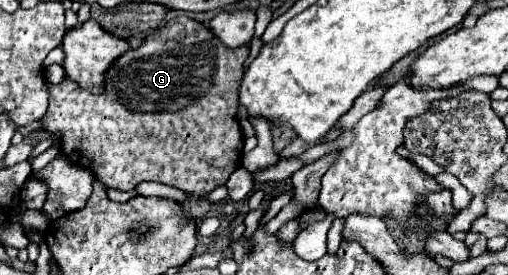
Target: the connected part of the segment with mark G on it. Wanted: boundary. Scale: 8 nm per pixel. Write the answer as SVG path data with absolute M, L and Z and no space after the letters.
M175 17L165 27L145 37L137 49L125 51L105 73L105 91L91 95L71 79L47 85L49 109L41 119L43 129L59 133L61 153L77 167L87 167L107 187L131 191L141 181L157 181L189 191L193 197L183 203L187 217L203 219L211 203L203 199L209 191L225 185L237 169L243 141L237 123L237 89L243 77L243 63L249 57L249 45L229 49L191 17Z

